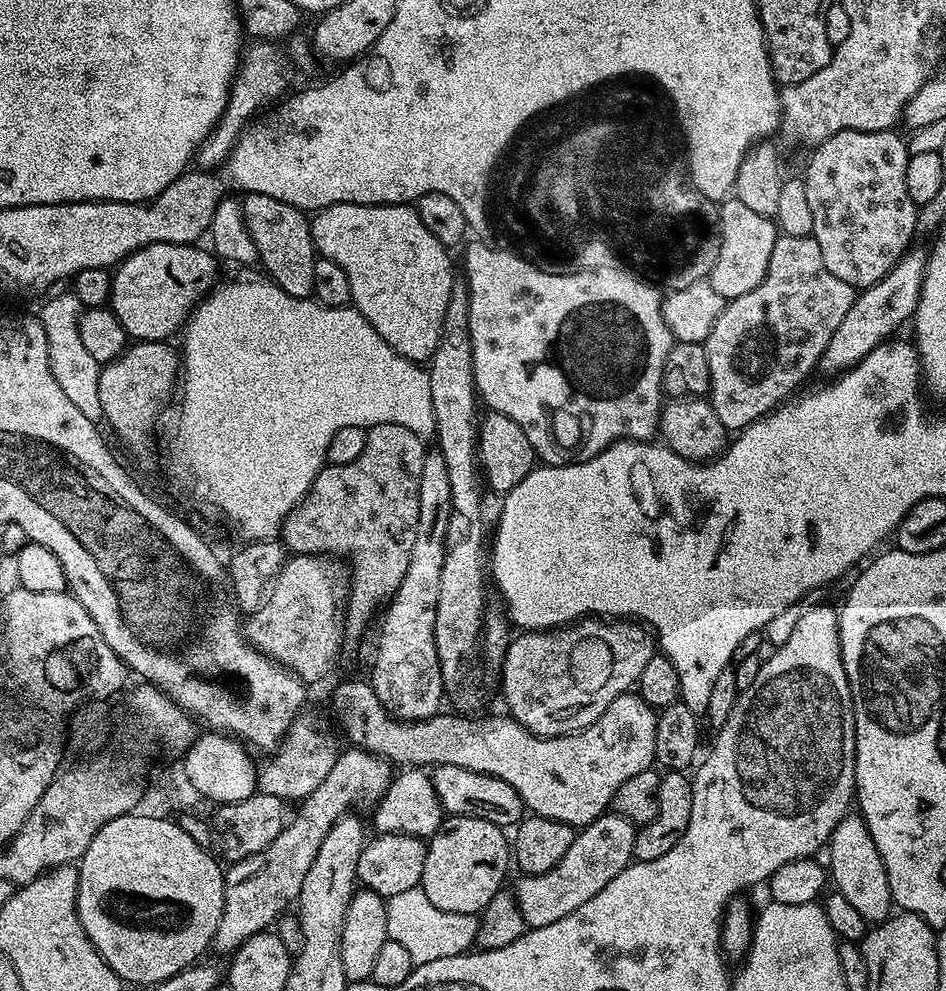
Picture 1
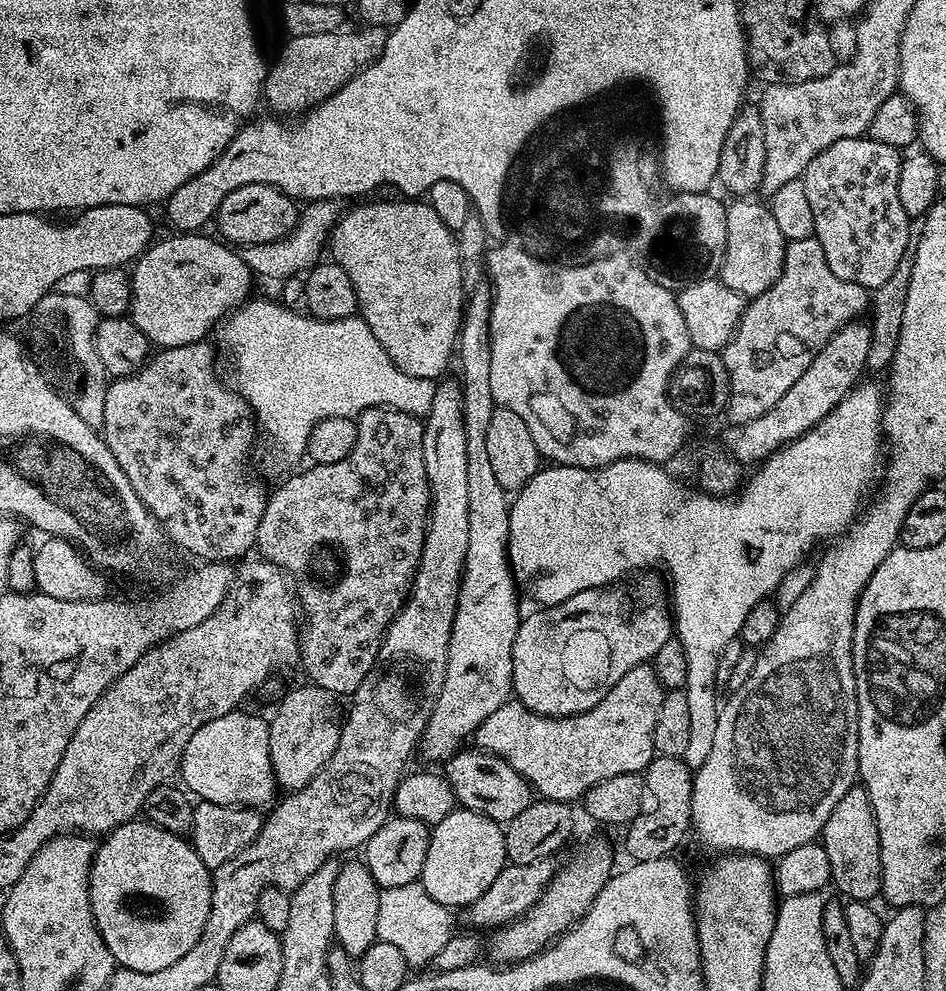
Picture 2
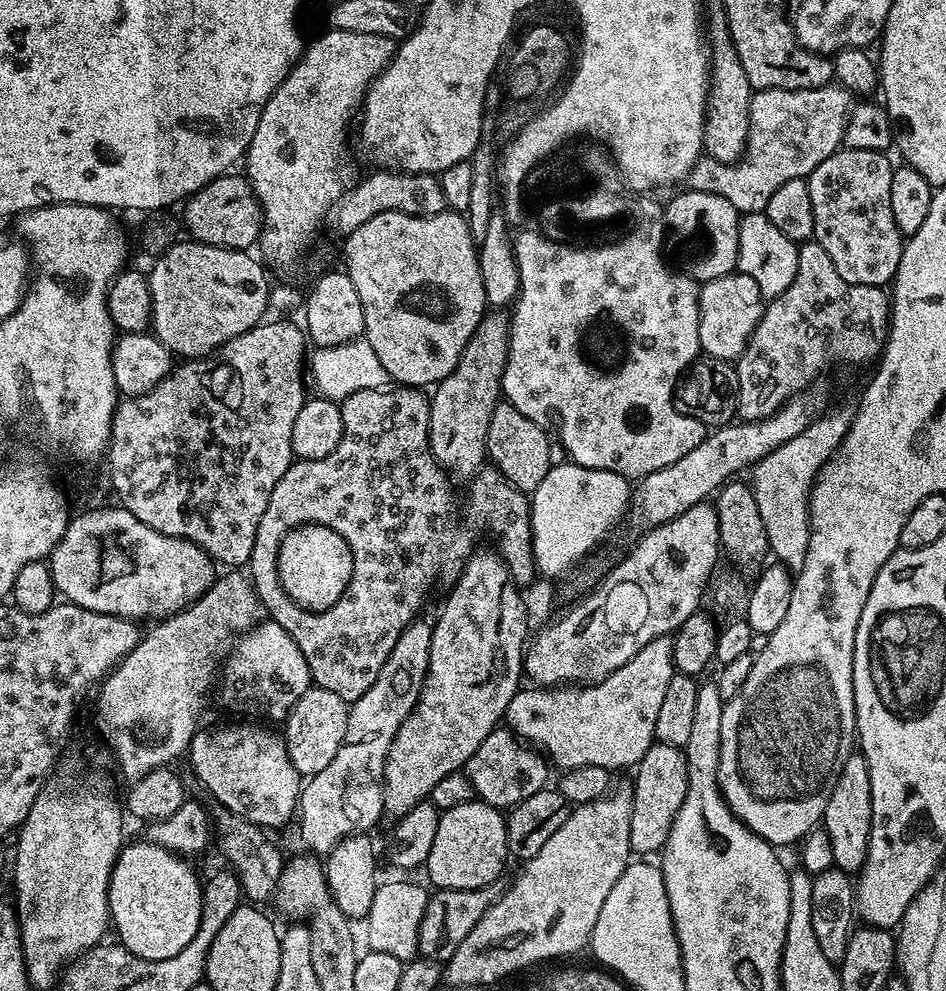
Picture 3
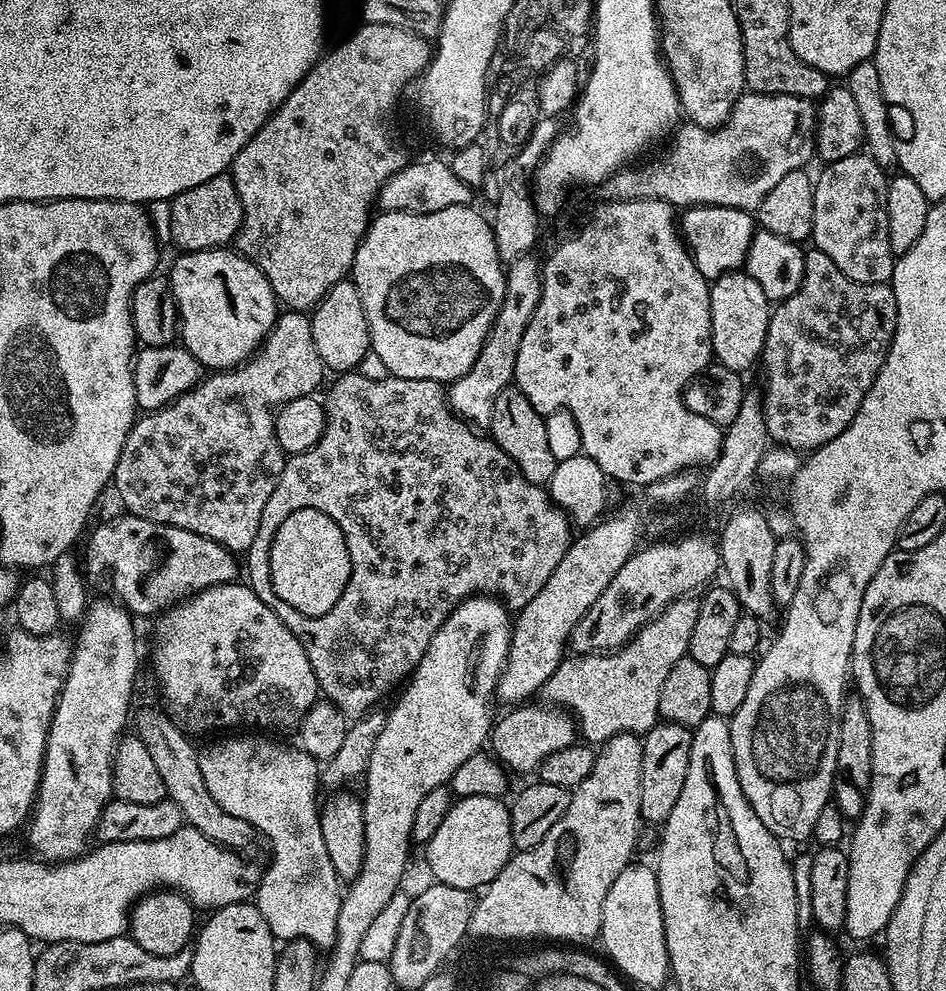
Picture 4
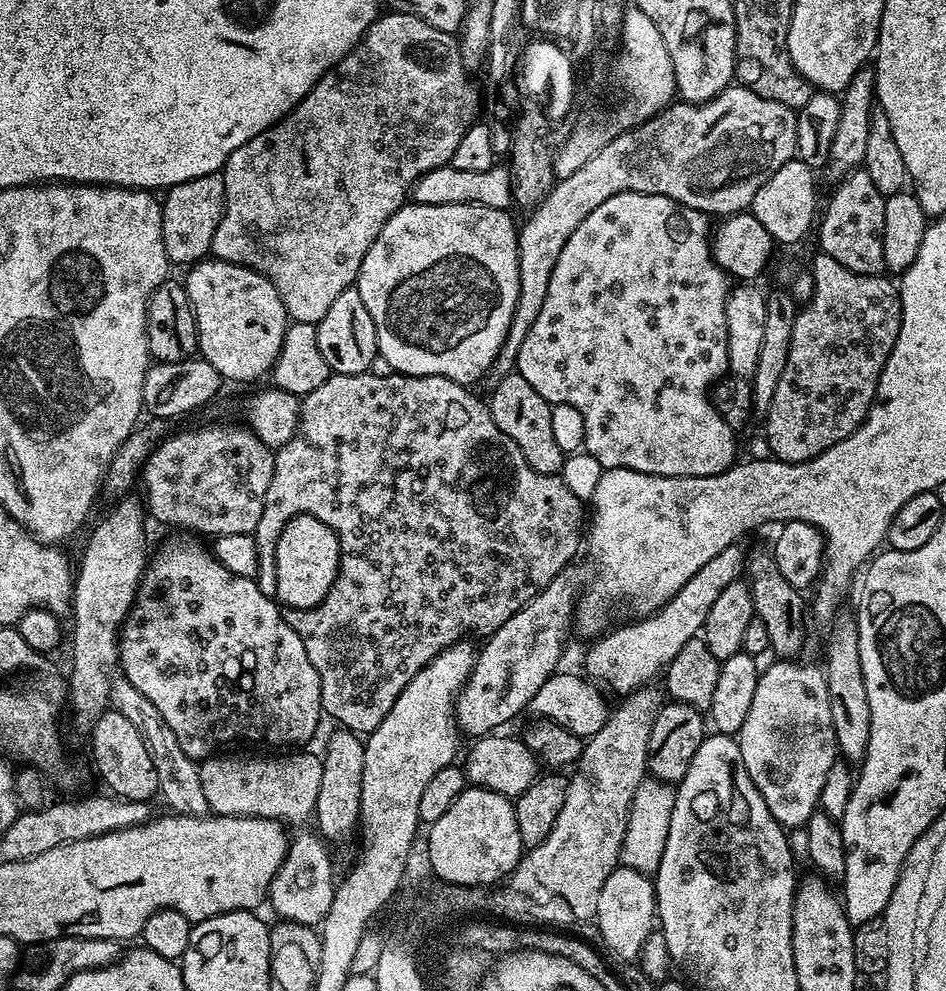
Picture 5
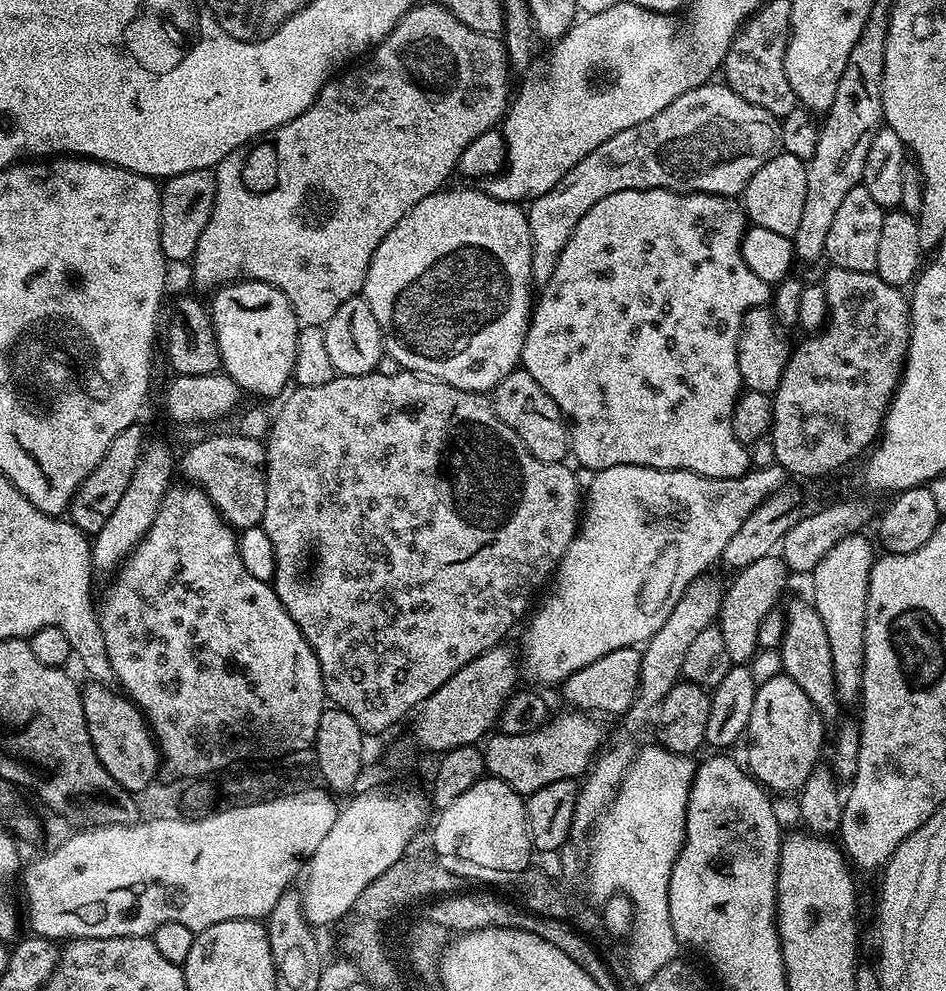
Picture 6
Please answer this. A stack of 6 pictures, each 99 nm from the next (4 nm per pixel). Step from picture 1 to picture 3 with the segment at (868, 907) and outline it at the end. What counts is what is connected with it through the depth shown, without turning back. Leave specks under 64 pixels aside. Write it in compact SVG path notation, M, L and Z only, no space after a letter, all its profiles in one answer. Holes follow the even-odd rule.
M853 754L846 758L842 774L830 792L830 802L822 821L822 831L830 838L834 849L834 865L849 874L859 873L866 862L866 850L870 846L870 826L872 825L872 795L870 794L870 770L863 754Z

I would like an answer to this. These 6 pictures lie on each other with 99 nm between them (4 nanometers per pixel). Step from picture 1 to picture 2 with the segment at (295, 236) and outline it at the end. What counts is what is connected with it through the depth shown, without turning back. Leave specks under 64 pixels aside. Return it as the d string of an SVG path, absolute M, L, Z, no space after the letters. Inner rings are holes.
M269 184L238 186L222 198L214 215L214 225L229 245L272 244L287 236L298 223L298 204L292 197Z

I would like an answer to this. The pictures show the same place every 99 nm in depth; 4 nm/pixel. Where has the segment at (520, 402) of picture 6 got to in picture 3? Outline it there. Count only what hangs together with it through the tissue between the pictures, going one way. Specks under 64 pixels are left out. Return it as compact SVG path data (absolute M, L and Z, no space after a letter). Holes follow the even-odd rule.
M501 402L496 405L494 414L490 414L487 459L491 467L497 468L518 491L530 494L538 486L542 486L542 478L546 478L554 463L548 436L549 433L539 424L530 422L526 414L514 410L514 406L510 403Z

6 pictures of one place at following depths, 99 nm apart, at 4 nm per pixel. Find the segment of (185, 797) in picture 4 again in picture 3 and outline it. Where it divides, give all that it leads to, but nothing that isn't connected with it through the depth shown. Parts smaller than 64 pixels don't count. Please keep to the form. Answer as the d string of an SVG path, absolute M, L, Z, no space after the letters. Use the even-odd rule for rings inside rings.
M213 803L210 808L210 824L214 829L215 847L220 847L220 852L229 860L231 871L235 872L236 879L240 882L240 890L245 901L256 906L264 906L276 895L276 886L280 871L286 863L285 857L280 857L280 852L267 840L265 829L251 824L249 820L223 808L221 804Z

